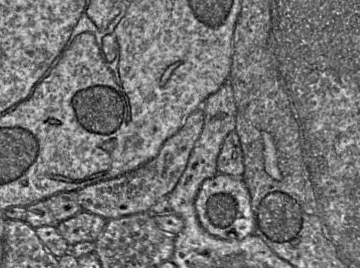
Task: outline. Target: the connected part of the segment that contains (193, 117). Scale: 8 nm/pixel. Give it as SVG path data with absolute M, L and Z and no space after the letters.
M197 109L186 118L179 131L164 142L158 155L152 160L116 178L103 180L76 190L82 209L106 220L149 212L160 199L167 198L177 185L194 144L201 134L203 123L204 113L201 109Z

